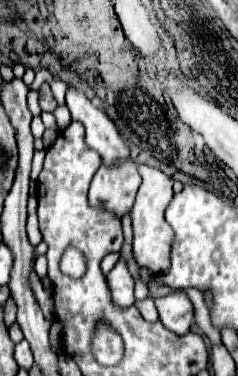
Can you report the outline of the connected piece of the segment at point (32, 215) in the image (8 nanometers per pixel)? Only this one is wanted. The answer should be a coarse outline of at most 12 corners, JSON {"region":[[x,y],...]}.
{"region":[[29,199],[27,235],[33,249],[41,243],[37,201]]}

